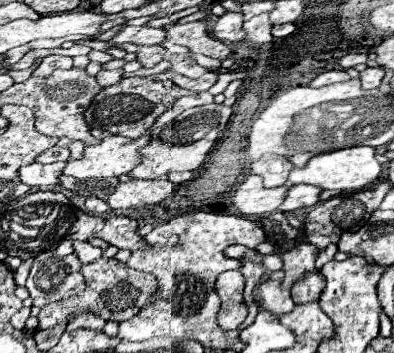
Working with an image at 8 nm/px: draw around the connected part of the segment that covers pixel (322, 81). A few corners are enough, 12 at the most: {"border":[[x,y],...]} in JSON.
{"border":[[329,70],[309,84],[313,88],[349,80],[345,70]]}

